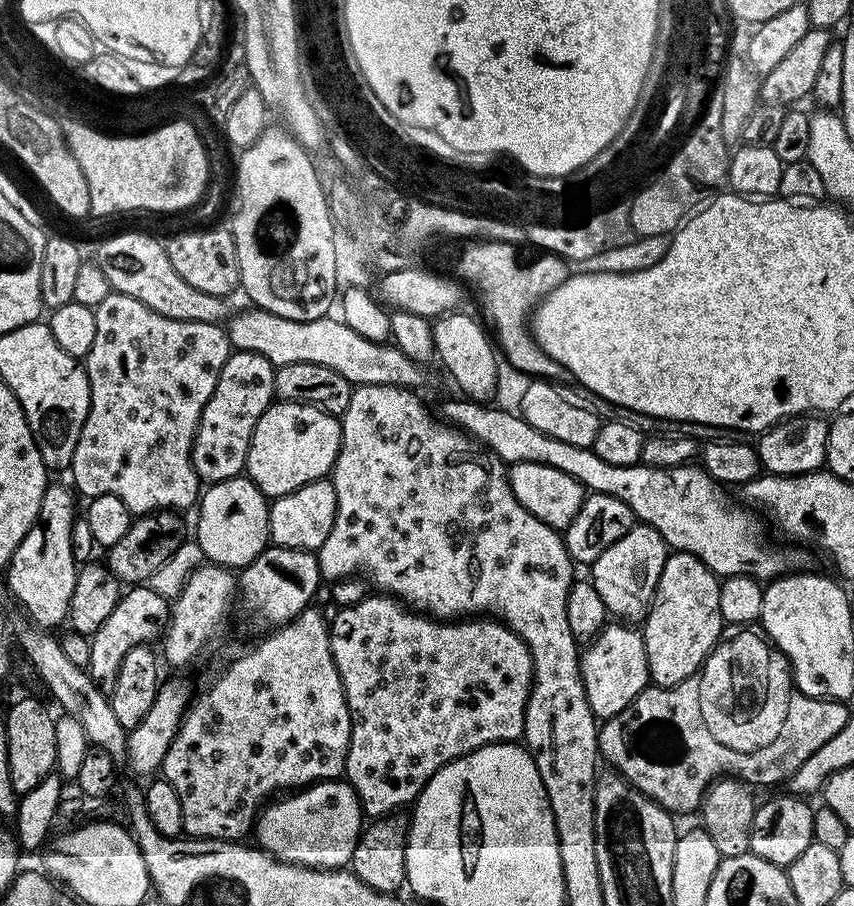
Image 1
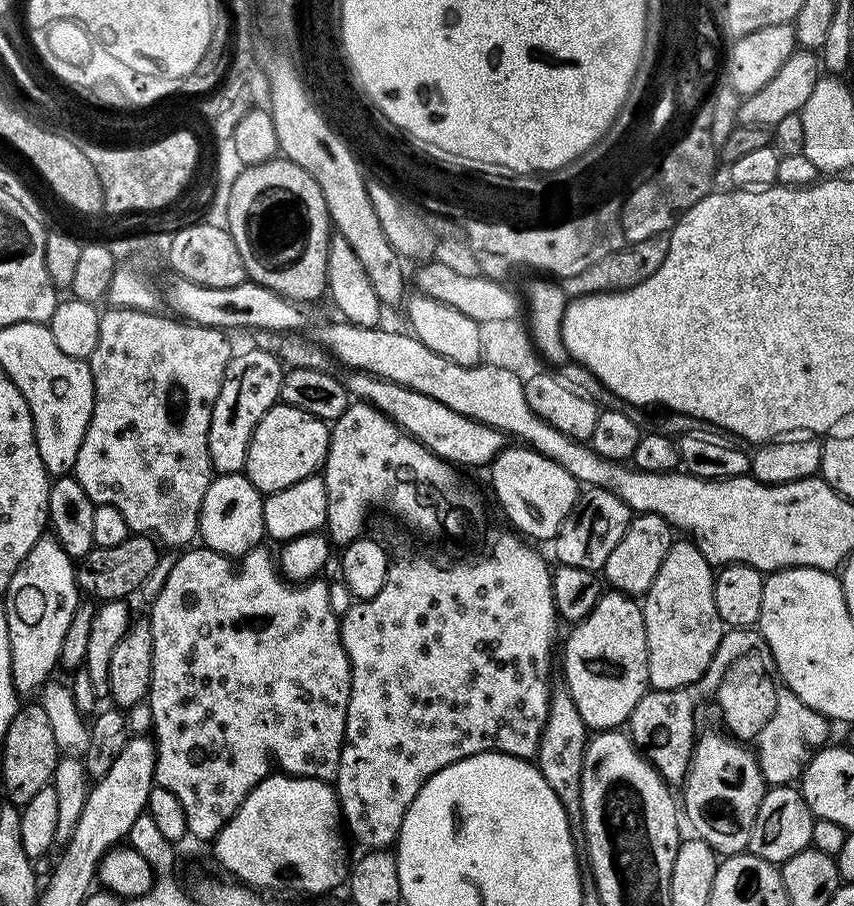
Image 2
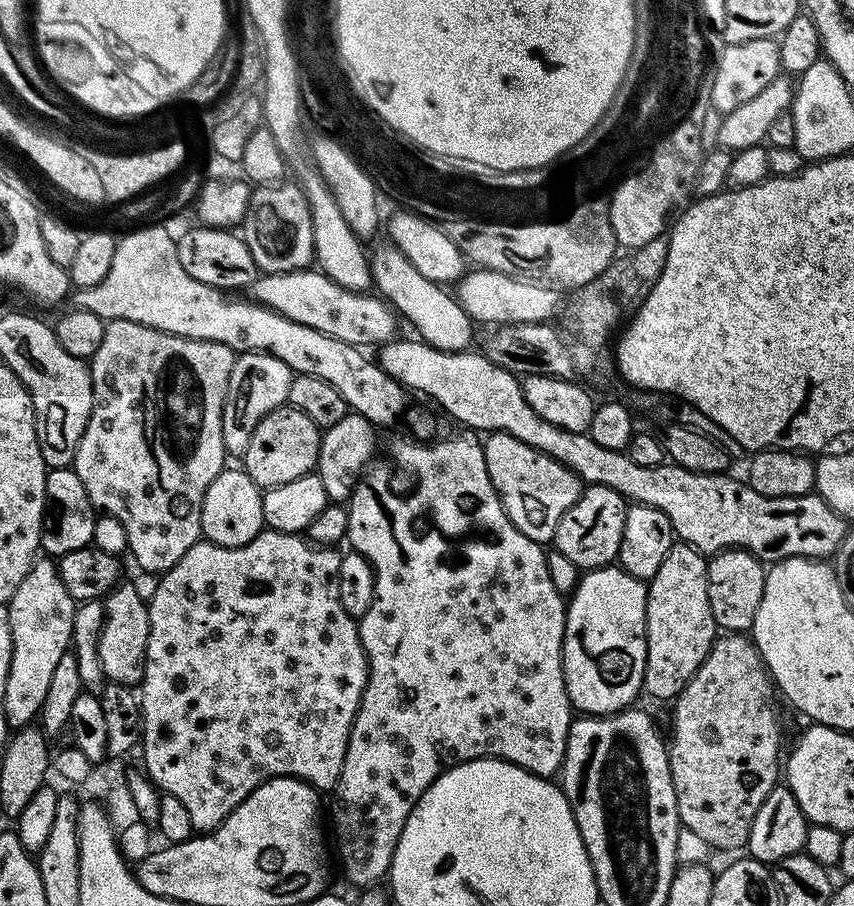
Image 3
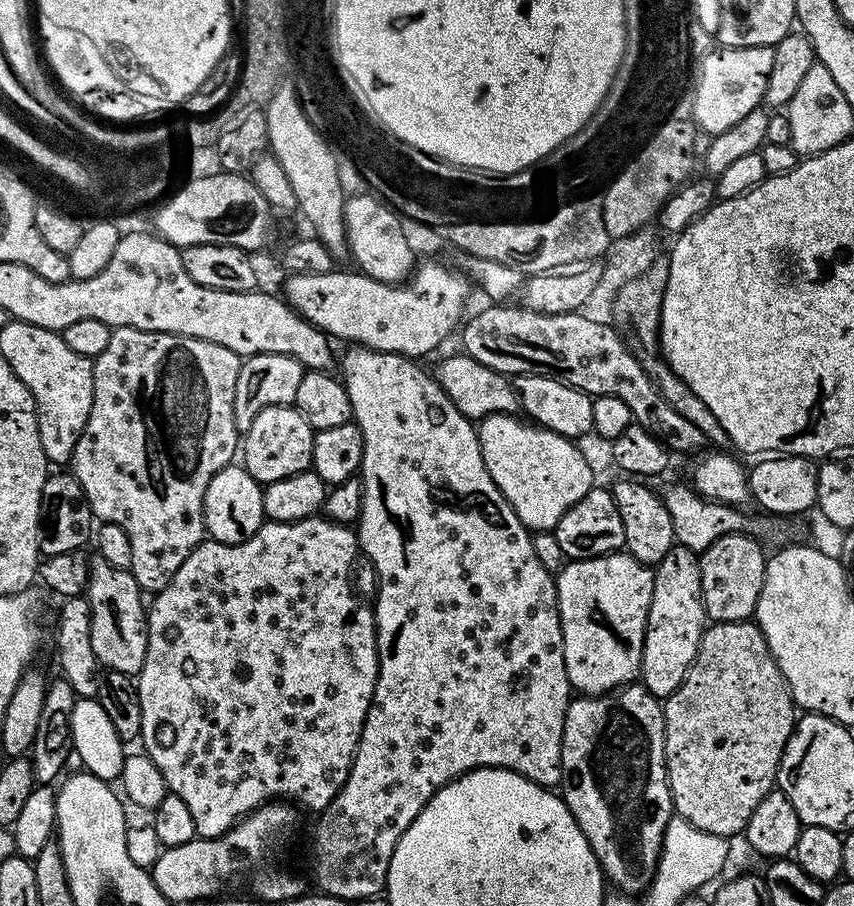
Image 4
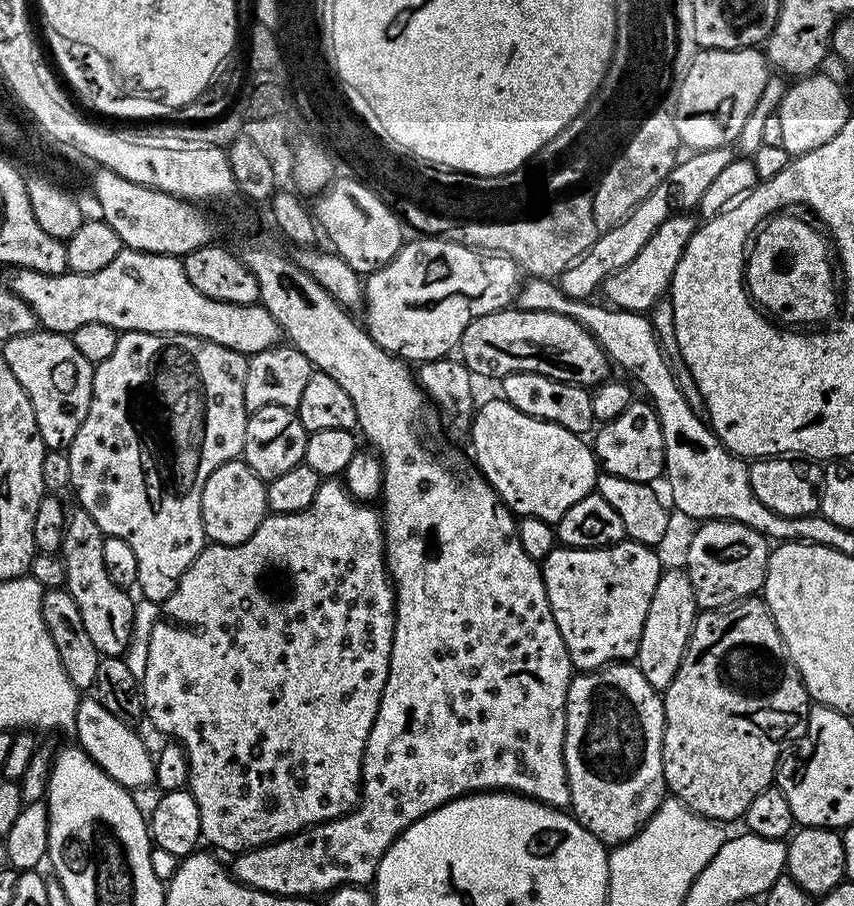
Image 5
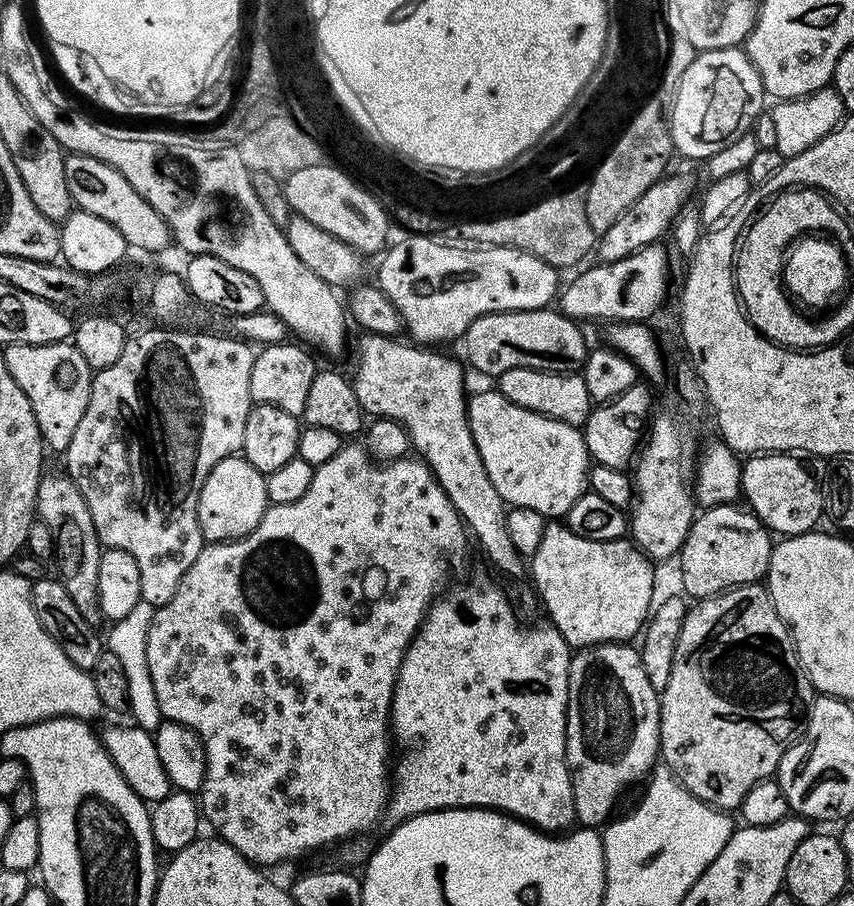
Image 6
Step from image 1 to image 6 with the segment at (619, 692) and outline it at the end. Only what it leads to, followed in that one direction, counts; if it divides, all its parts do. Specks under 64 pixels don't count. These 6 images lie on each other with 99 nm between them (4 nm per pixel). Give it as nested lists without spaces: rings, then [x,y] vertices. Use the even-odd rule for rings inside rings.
[[[549,523],[542,543],[530,558],[530,572],[536,583],[536,592],[548,611],[547,619],[562,634],[573,649],[592,648],[596,644],[632,642],[641,635],[650,615],[651,590],[654,585],[655,567],[631,539],[621,538],[610,542],[594,542],[590,538],[578,538],[567,523]]]

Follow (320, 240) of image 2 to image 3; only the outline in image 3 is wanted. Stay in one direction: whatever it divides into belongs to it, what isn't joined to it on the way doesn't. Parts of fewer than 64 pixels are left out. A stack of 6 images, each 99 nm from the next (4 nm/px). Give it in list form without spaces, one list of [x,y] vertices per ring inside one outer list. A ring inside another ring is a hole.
[[[288,183],[259,185],[249,193],[247,212],[240,223],[240,235],[261,273],[286,273],[307,268],[315,257],[309,203],[297,183]]]

